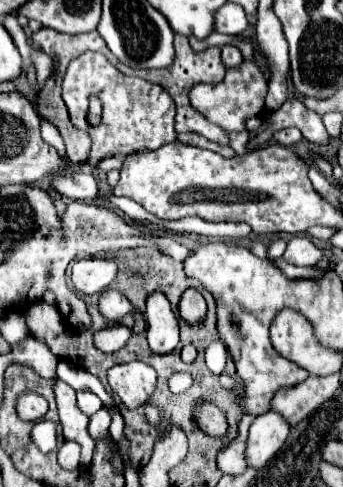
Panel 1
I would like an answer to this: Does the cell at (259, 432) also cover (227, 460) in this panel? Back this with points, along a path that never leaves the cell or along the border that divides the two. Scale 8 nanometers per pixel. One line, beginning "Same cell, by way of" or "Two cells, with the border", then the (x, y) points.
Two cells, with the border (247, 469), (244, 452), (248, 432), (255, 417)

